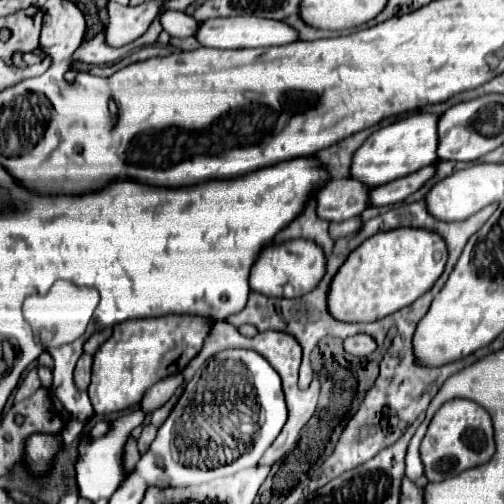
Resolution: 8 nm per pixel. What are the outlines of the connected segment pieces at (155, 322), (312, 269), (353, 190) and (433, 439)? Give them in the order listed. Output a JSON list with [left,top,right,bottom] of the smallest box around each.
[[89,317,211,413],[251,239,327,299],[317,179,371,221],[421,399,495,481]]

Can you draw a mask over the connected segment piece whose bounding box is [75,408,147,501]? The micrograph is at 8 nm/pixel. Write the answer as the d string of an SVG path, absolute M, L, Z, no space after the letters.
M143 409L131 410L111 423L111 429L105 437L99 437L95 441L89 441L87 437L81 439L81 443L79 443L79 461L75 465L77 489L79 489L81 497L87 497L89 501L109 499L119 489L119 485L129 477L129 473L123 467L123 448L131 431L139 425L143 425L145 417L147 417L147 413Z

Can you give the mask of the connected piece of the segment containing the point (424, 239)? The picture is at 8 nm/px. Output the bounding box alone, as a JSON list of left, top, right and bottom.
[329,227,447,321]

